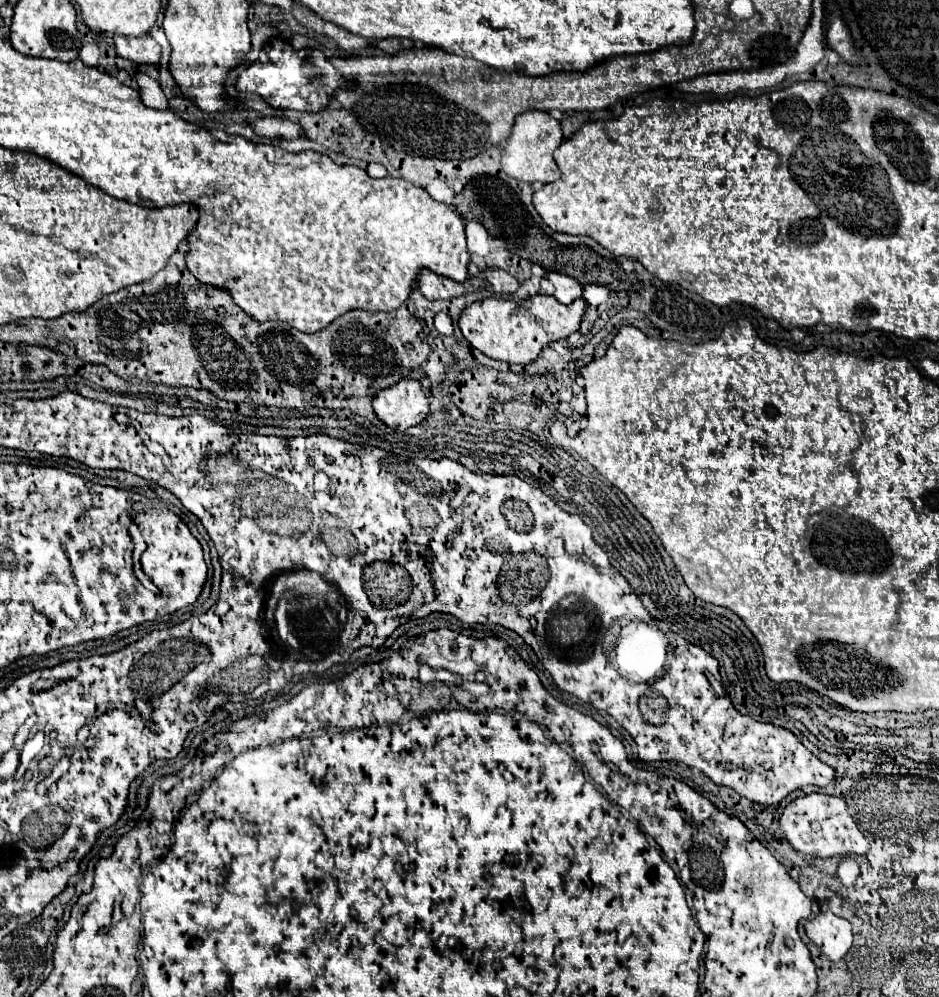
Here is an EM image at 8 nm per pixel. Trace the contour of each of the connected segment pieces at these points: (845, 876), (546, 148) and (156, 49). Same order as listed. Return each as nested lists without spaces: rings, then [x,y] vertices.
[[[844,858],[838,866],[838,878],[842,880],[844,886],[852,886],[854,880],[858,878],[858,864],[852,860],[852,858]]]
[[[530,110],[524,114],[518,114],[512,126],[512,134],[502,148],[502,170],[522,182],[554,182],[560,178],[560,170],[552,158],[552,152],[562,144],[562,130],[560,122],[552,118],[548,112]]]
[[[116,36],[116,54],[120,58],[132,60],[136,64],[158,64],[160,60],[160,44],[150,36],[140,38],[124,38]]]

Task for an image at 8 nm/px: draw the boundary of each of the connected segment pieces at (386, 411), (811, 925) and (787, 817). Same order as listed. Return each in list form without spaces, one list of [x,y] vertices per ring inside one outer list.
[[[400,380],[380,390],[372,400],[372,408],[380,422],[402,432],[410,426],[418,426],[426,418],[428,398],[422,394],[418,380]]]
[[[830,910],[820,912],[806,924],[808,938],[816,942],[852,942],[852,926],[848,920],[838,918]]]
[[[808,794],[804,798],[792,800],[782,816],[780,816],[780,828],[788,842],[808,856],[816,858],[830,858],[830,856],[850,856],[850,854],[866,854],[870,844],[866,836],[858,830],[854,818],[848,814],[848,806],[844,798],[828,796],[828,794]]]

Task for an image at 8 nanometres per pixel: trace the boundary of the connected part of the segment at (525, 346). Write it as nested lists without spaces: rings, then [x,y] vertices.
[[[532,296],[526,300],[504,300],[504,298],[484,298],[472,302],[464,308],[458,318],[458,328],[464,338],[482,354],[492,360],[530,364],[538,358],[544,346],[568,338],[580,328],[582,314],[586,310],[584,300],[574,300],[572,304],[562,304],[554,296]]]

